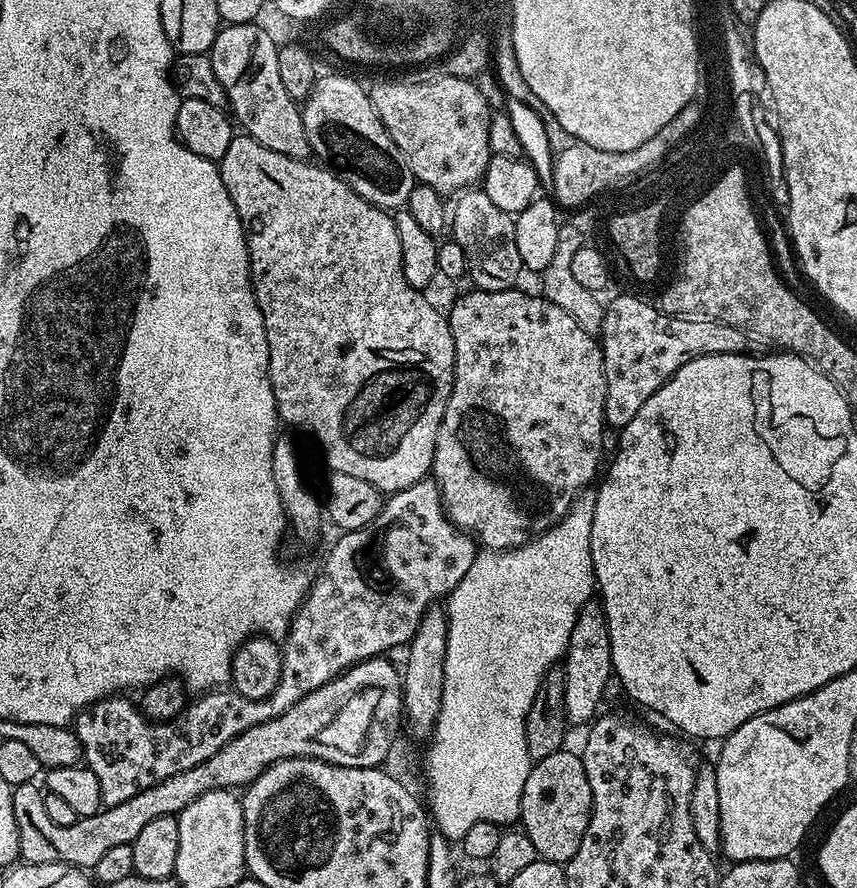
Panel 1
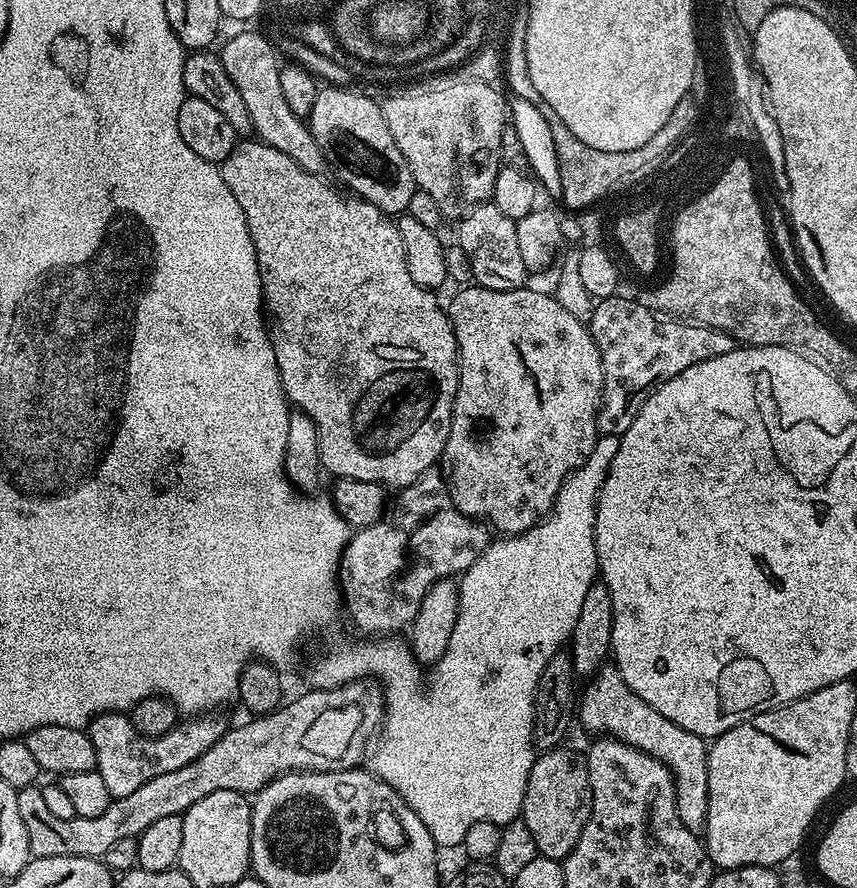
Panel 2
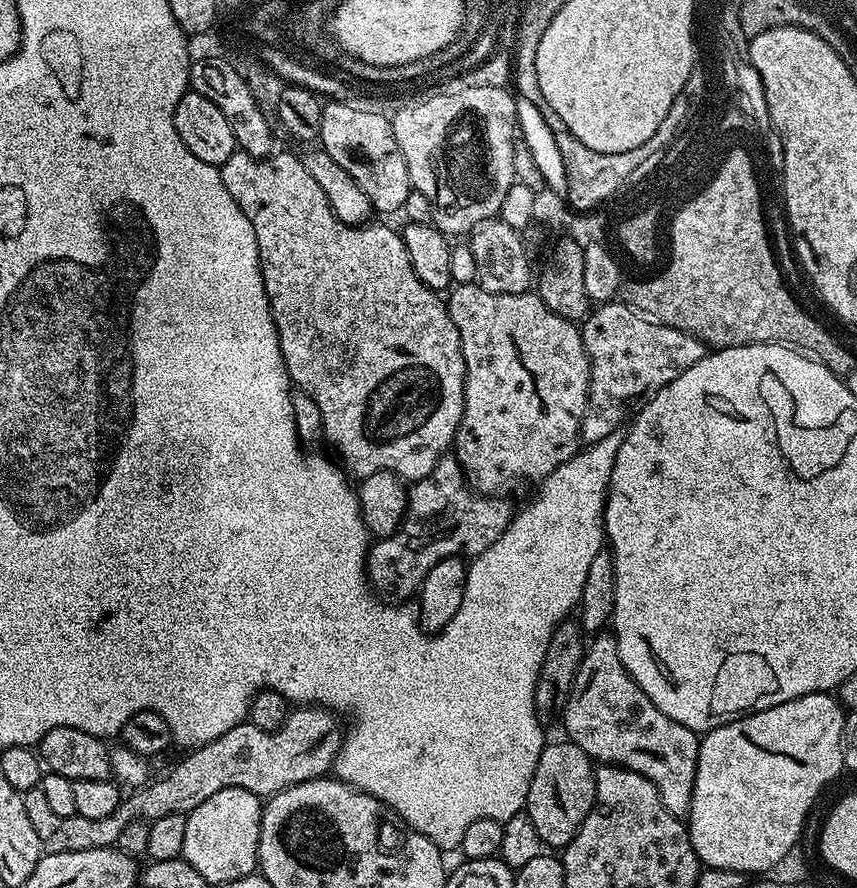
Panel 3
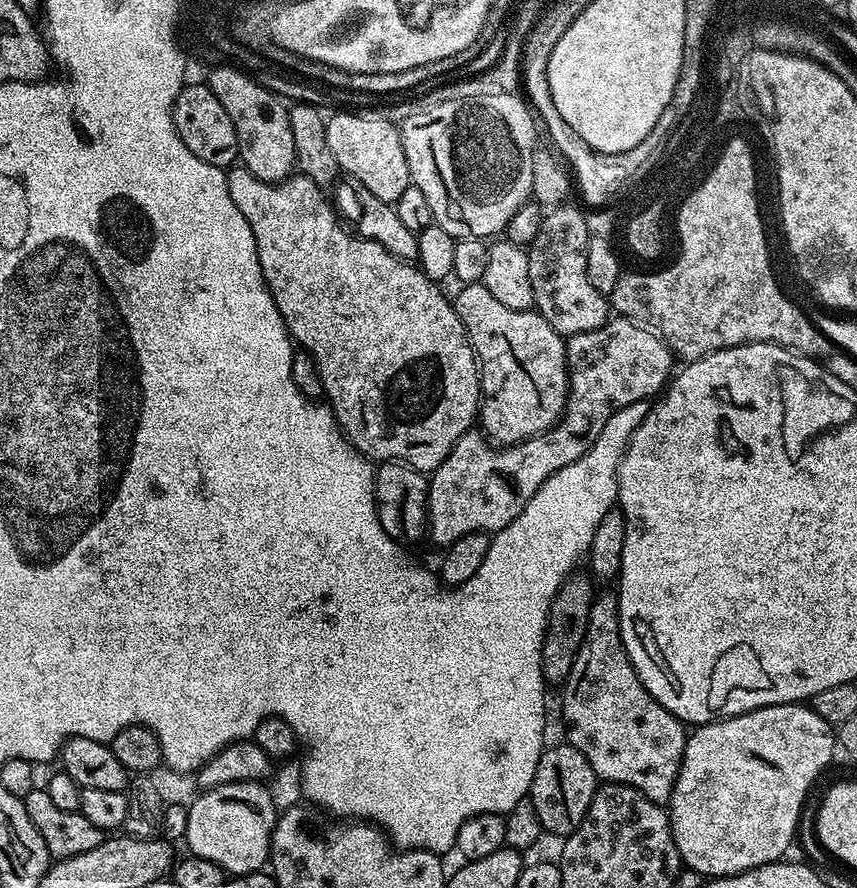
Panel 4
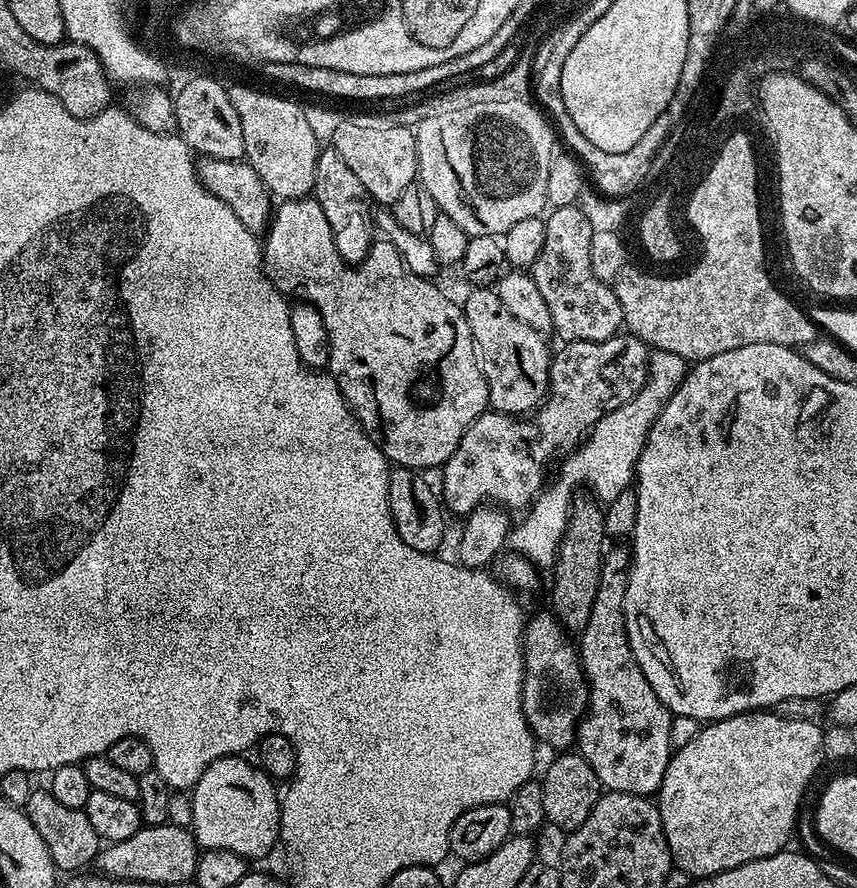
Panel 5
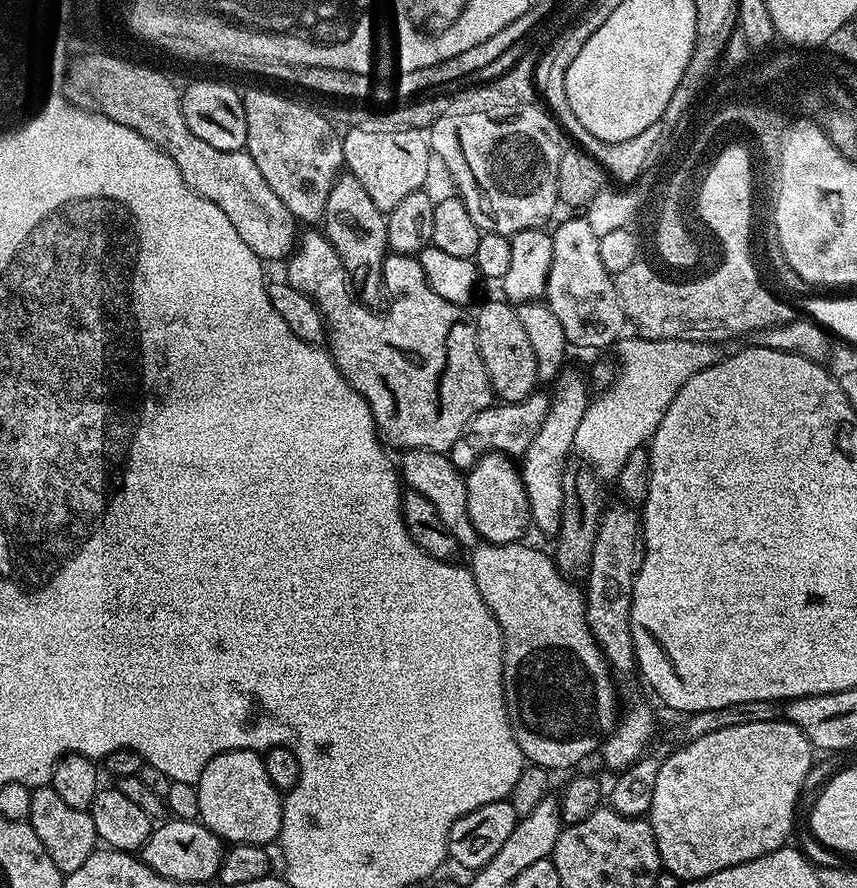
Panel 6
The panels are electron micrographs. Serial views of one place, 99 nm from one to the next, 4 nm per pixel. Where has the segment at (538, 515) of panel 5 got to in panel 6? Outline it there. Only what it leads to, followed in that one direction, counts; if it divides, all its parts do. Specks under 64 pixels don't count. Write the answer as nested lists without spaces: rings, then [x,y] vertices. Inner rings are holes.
[[[629,338],[621,339],[618,344],[618,349],[620,348],[620,368],[618,364],[618,375],[615,377],[615,379],[613,379],[611,384],[607,385],[607,387],[605,387],[603,391],[601,391],[604,393],[602,393],[601,396],[597,398],[597,400],[595,397],[595,399],[593,399],[591,403],[589,403],[588,409],[586,410],[586,414],[582,414],[582,423],[578,426],[578,434],[574,434],[574,442],[576,443],[576,445],[579,446],[581,449],[584,447],[584,453],[582,453],[583,459],[592,465],[592,467],[595,469],[596,475],[598,475],[600,480],[604,482],[615,481],[617,474],[619,474],[622,470],[622,466],[626,466],[626,458],[630,458],[630,454],[634,454],[634,450],[638,450],[639,448],[645,447],[645,445],[647,445],[649,441],[651,441],[652,435],[655,434],[655,432],[658,430],[658,426],[662,422],[662,418],[664,417],[664,415],[666,414],[666,410],[670,406],[670,402],[674,402],[674,398],[678,394],[678,390],[682,390],[682,386],[686,386],[686,382],[690,382],[690,378],[694,378],[694,374],[698,374],[704,368],[709,368],[710,365],[715,364],[718,359],[718,353],[716,353],[717,345],[712,342],[705,342],[703,340],[645,340],[643,338],[635,338],[636,340],[628,339]]]

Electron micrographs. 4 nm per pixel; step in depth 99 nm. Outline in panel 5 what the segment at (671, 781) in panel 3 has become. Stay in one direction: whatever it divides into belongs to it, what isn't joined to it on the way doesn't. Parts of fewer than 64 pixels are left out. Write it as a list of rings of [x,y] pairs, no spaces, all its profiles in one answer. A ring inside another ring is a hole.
[[[624,546],[612,547],[603,554],[604,565],[598,578],[598,594],[594,597],[594,606],[590,609],[590,618],[586,626],[578,633],[580,665],[584,671],[584,679],[588,682],[588,707],[586,715],[576,729],[574,744],[579,755],[583,756],[586,762],[590,762],[590,770],[598,774],[601,789],[651,797],[659,793],[666,766],[672,760],[674,749],[670,742],[670,726],[673,715],[660,701],[658,694],[654,694],[650,682],[646,682],[646,674],[642,674],[642,666],[638,666],[634,658],[624,613],[630,552]]]

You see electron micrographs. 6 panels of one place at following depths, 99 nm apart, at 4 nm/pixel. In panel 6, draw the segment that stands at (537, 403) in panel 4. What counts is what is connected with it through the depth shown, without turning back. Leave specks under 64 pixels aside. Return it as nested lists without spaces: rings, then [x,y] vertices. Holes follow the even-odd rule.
[[[503,298],[488,300],[477,312],[474,312],[474,323],[476,325],[476,345],[480,351],[484,368],[488,372],[488,381],[492,383],[493,393],[504,402],[525,400],[526,397],[532,395],[538,384],[534,350],[530,350],[530,341],[526,338],[526,330],[522,330],[522,322],[518,322],[515,307]]]

